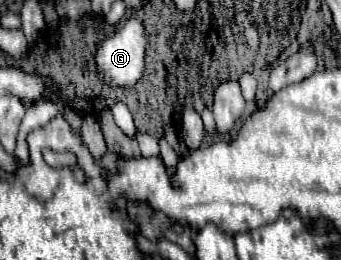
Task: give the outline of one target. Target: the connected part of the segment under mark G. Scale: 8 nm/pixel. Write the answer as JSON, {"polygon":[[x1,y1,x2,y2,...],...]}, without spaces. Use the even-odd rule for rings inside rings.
{"polygon":[[128,18,126,24,96,52,96,70,112,86,132,86,144,74,148,38,142,20]]}

